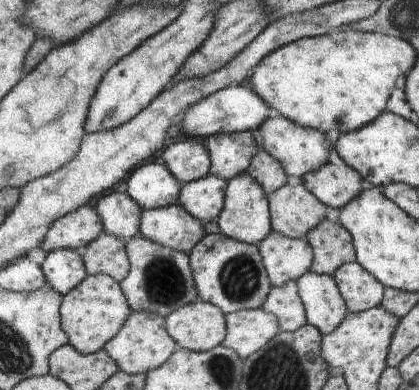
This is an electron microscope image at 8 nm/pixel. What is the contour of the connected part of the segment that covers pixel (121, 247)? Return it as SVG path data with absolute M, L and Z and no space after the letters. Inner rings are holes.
M105 231L83 249L82 258L88 275L107 274L117 283L125 279L130 267L124 240Z

